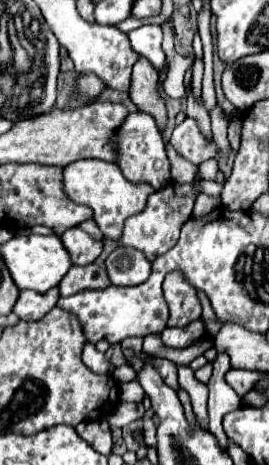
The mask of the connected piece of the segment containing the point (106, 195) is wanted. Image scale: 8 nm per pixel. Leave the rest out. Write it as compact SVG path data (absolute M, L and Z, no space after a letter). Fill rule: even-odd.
M87 159L87 161L77 161L77 163L67 165L63 169L63 189L71 201L95 209L95 221L97 221L99 229L105 233L107 239L113 239L113 241L121 235L123 221L127 217L143 211L147 197L155 191L149 183L133 185L131 181L127 181L123 177L123 173L119 171L119 167L115 163L101 161L101 159L95 159L95 161Z

